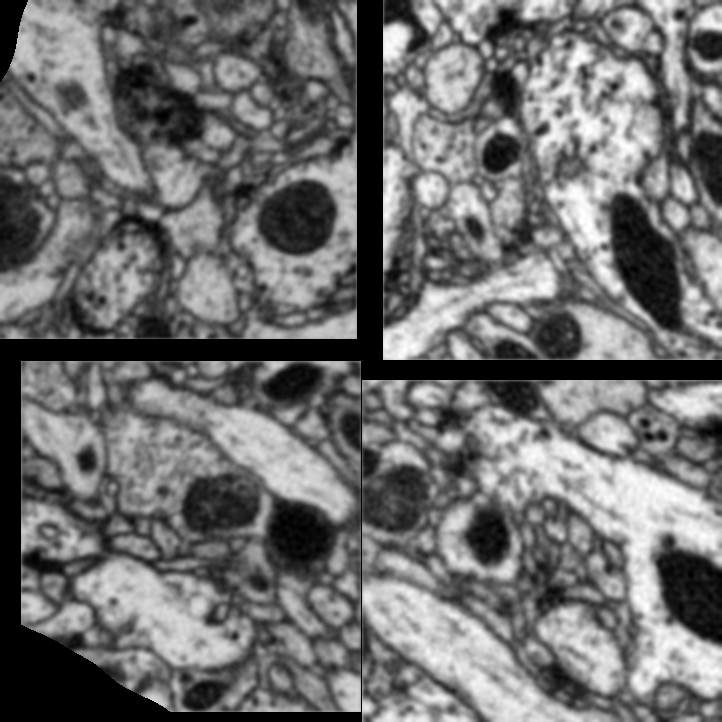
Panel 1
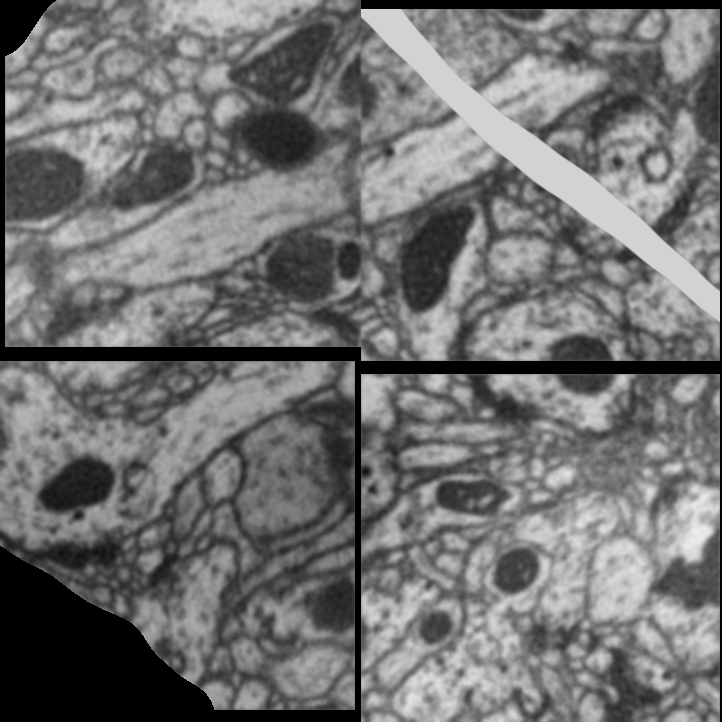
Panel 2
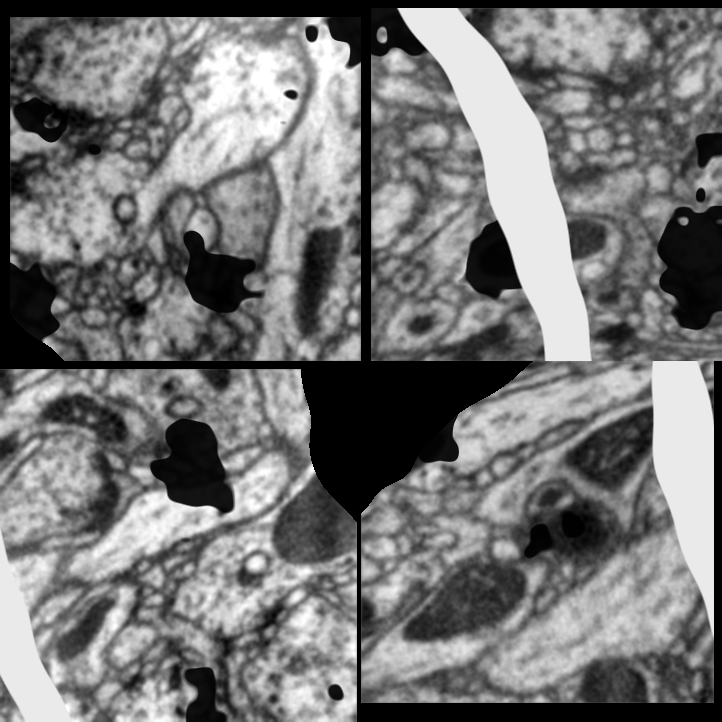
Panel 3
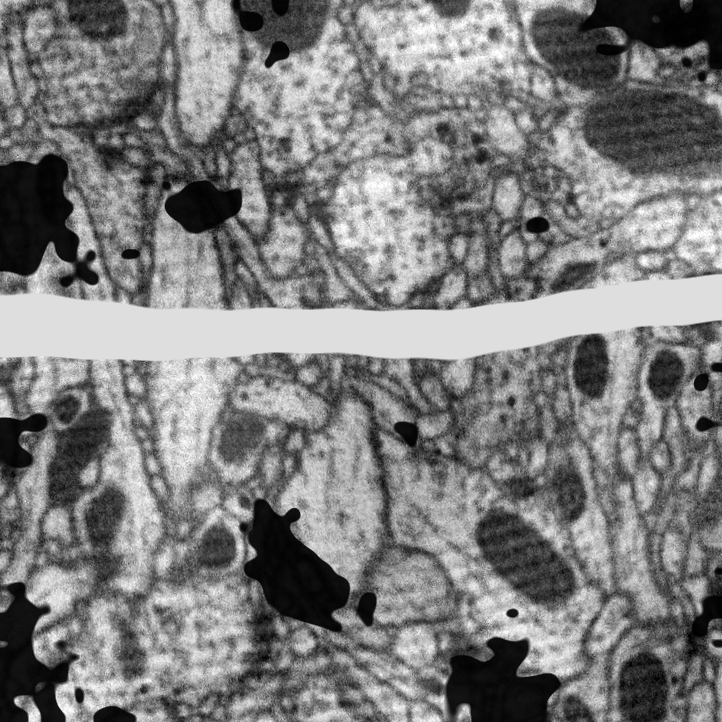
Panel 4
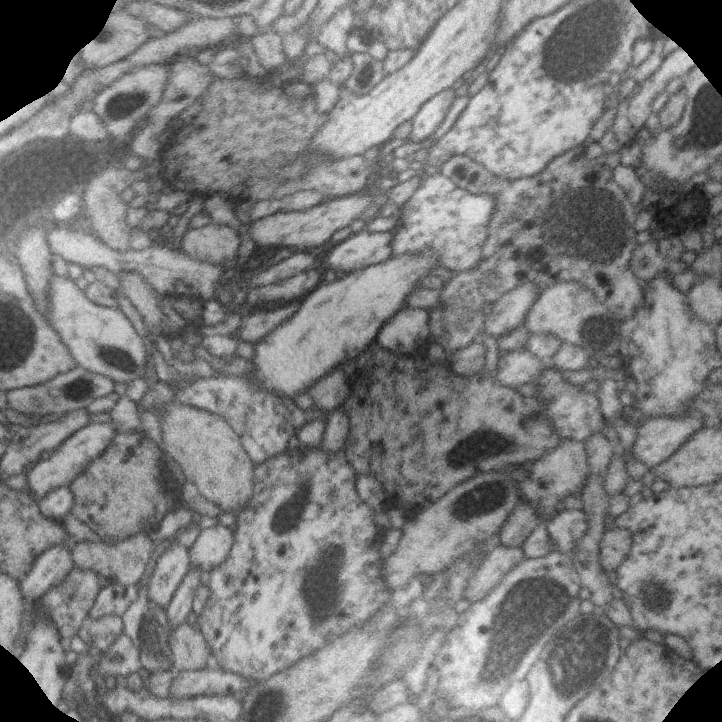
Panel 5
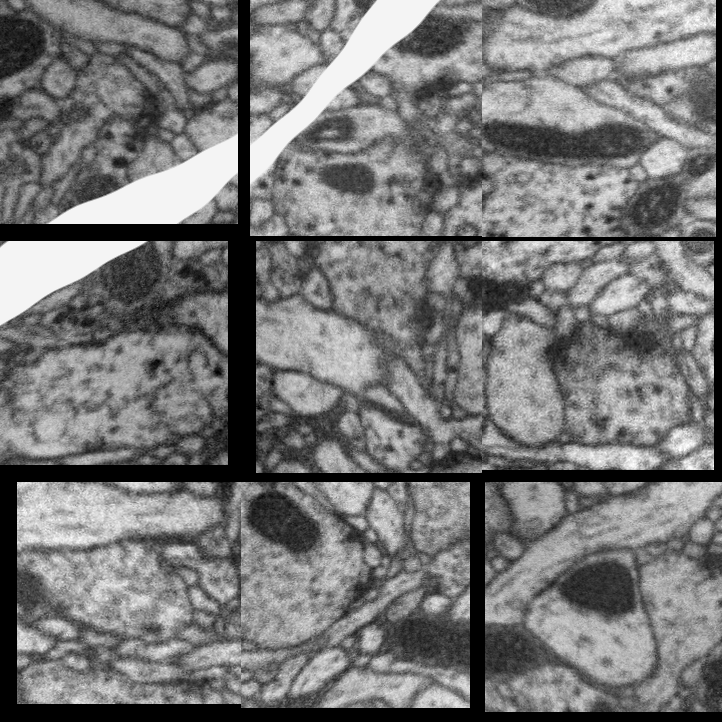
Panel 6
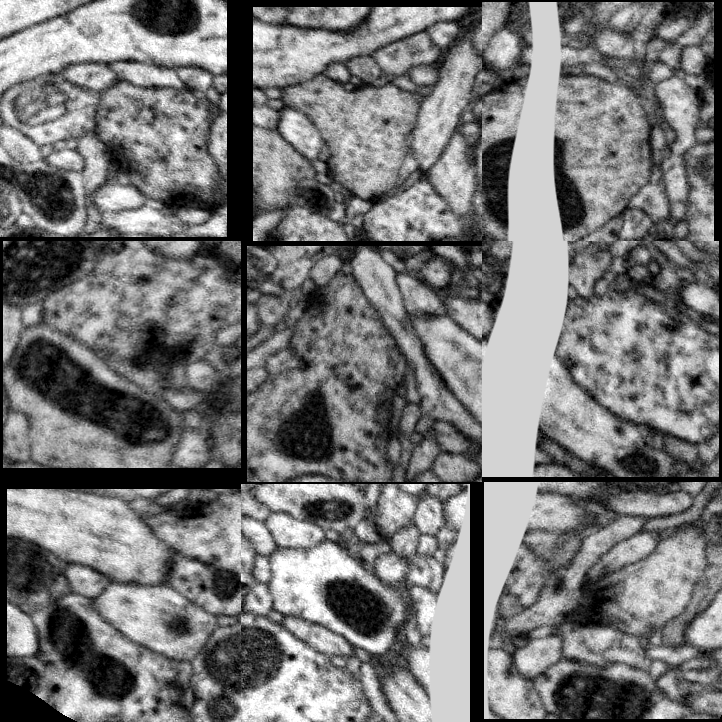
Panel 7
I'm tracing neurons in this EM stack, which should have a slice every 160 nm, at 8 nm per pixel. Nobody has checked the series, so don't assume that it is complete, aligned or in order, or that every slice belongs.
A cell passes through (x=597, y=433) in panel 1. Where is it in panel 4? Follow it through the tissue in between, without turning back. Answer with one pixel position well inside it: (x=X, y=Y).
(x=415, y=646)

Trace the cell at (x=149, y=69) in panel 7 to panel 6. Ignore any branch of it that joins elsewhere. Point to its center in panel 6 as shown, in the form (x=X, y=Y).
(x=680, y=441)

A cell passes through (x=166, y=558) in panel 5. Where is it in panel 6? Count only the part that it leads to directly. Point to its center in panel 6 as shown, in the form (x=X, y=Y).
(x=625, y=292)

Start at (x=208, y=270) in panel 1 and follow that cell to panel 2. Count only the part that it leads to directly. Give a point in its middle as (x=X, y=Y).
(x=525, y=257)

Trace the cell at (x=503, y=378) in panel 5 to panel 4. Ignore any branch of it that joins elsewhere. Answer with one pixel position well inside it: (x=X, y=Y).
(x=511, y=255)

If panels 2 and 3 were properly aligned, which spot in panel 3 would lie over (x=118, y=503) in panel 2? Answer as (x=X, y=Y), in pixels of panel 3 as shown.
(x=109, y=233)

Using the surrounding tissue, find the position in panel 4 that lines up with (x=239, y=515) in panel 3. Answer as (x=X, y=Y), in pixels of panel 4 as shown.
(x=233, y=61)

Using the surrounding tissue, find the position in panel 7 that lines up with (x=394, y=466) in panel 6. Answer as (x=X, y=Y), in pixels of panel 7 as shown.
(x=412, y=210)

